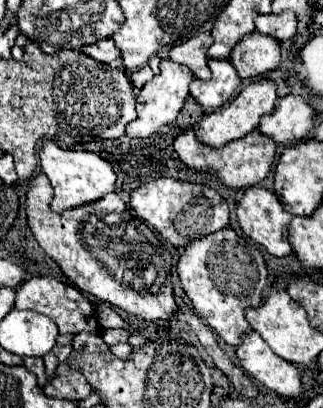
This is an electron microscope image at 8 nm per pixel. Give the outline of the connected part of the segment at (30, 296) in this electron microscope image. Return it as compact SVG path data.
M32 276L16 290L16 310L34 310L46 314L58 326L60 334L76 334L76 332L98 332L98 320L88 298L72 284L64 284L56 278L48 276Z

